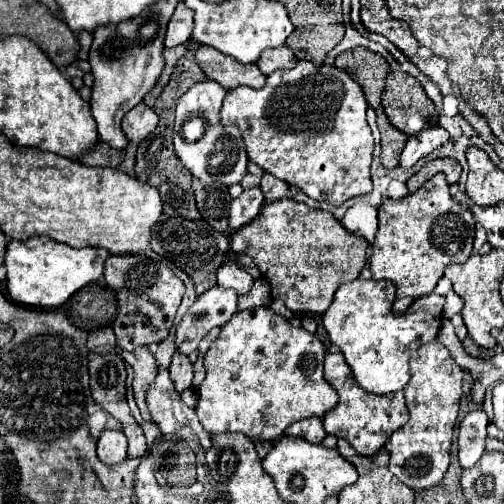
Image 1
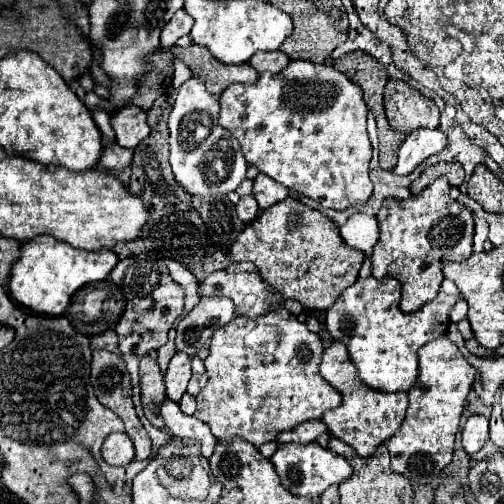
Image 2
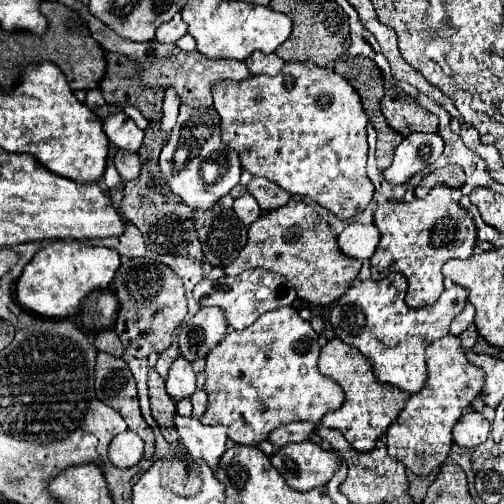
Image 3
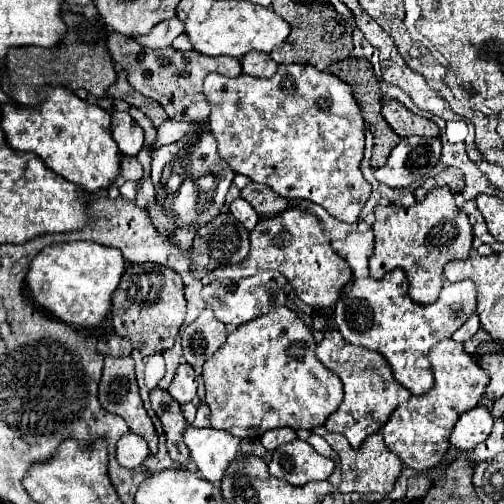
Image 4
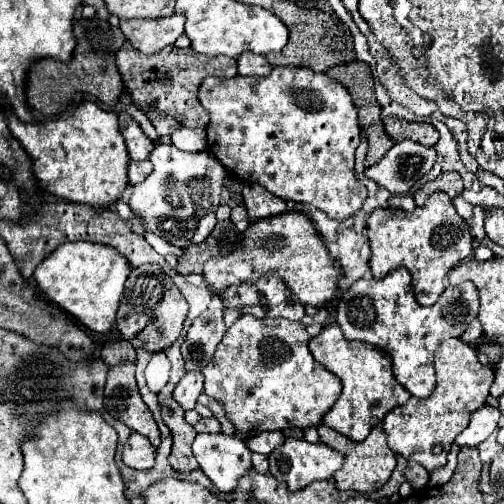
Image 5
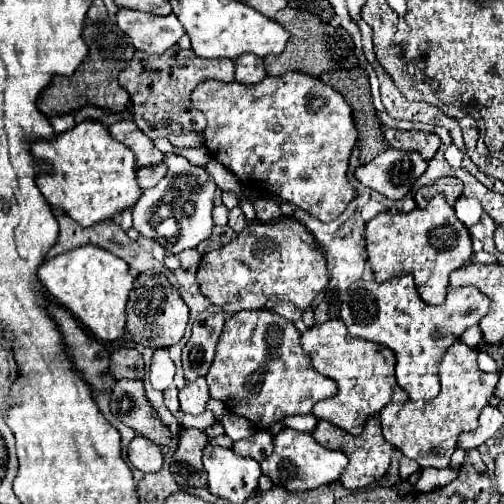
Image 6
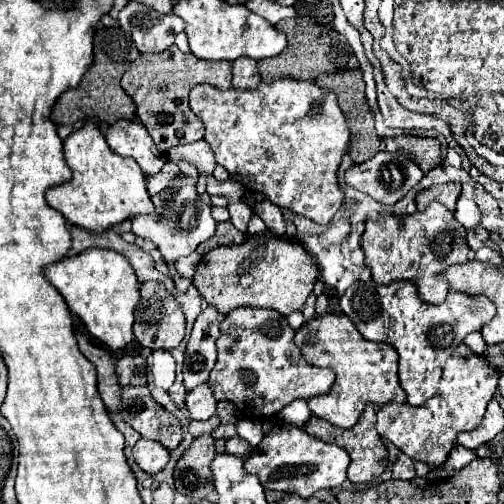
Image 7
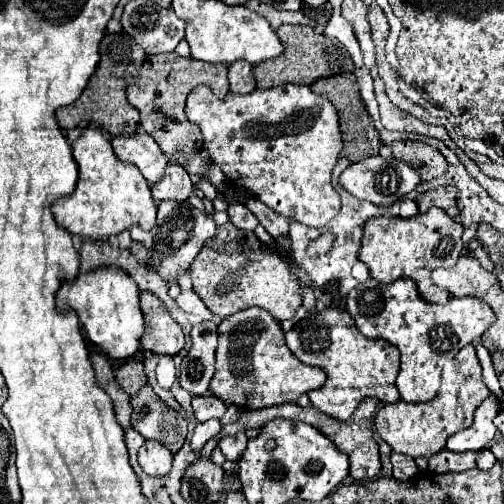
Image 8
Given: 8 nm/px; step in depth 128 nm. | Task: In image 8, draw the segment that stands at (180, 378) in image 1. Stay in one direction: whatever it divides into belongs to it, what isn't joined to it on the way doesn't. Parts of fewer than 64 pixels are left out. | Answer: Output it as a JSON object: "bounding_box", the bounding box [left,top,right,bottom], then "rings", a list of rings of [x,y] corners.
{"bounding_box":[192,396,226,422],"rings":[[[198,396],[192,400],[192,408],[194,408],[194,416],[198,422],[206,422],[210,418],[222,418],[226,412],[226,404],[222,400],[218,400],[216,396]]]}

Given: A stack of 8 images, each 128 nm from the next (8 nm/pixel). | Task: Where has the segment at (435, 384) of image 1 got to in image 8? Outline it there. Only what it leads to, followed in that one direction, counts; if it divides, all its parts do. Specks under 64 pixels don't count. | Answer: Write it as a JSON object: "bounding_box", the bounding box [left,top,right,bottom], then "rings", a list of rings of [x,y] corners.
{"bounding_box":[374,344,490,458],"rings":[[[472,344],[464,346],[456,358],[448,360],[442,370],[442,386],[440,392],[430,402],[420,404],[408,404],[408,402],[394,402],[386,404],[378,410],[374,418],[374,428],[382,436],[384,442],[392,446],[394,452],[400,452],[410,458],[430,458],[438,454],[444,446],[448,436],[456,434],[458,430],[464,430],[472,424],[474,410],[490,396],[484,380],[482,380],[482,368],[476,356],[476,348]]]}

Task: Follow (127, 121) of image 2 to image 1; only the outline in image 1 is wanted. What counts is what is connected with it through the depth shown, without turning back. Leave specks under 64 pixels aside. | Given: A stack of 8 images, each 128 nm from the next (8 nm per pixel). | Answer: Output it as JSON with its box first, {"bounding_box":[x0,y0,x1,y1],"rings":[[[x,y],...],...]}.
{"bounding_box":[122,102,158,144],"rings":[[[140,102],[122,118],[122,132],[130,144],[138,144],[156,128],[156,124],[158,124],[156,112],[144,102]]]}

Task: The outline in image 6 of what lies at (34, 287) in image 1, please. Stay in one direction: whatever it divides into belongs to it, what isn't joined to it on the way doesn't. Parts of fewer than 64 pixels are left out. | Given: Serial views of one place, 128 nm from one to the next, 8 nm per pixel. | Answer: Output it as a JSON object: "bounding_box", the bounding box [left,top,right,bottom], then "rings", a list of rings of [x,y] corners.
{"bounding_box":[38,244,134,342],"rings":[[[94,244],[80,246],[72,252],[46,260],[38,270],[38,278],[42,280],[46,292],[68,308],[72,316],[88,326],[100,340],[114,342],[124,334],[126,302],[134,276],[128,264],[118,256],[112,256],[112,252],[104,252]]]}

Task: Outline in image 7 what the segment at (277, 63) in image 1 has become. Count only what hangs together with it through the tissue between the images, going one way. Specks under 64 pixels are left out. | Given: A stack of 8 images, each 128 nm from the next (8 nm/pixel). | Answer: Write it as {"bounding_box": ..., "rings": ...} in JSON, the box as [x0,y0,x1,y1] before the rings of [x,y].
{"bounding_box":[232,58,260,90],"rings":[[[238,58],[232,62],[232,86],[242,90],[252,90],[260,84],[260,74],[256,68],[256,62],[248,58]]]}

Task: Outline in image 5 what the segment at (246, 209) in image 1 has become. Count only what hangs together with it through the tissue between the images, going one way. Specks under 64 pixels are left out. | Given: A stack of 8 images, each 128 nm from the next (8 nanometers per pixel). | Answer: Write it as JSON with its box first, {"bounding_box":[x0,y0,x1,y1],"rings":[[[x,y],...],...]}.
{"bounding_box":[230,206,250,232],"rings":[[[234,206],[234,208],[232,208],[230,222],[236,226],[236,230],[238,230],[238,232],[244,232],[244,230],[248,228],[248,224],[250,224],[246,208],[244,208],[244,206]]]}

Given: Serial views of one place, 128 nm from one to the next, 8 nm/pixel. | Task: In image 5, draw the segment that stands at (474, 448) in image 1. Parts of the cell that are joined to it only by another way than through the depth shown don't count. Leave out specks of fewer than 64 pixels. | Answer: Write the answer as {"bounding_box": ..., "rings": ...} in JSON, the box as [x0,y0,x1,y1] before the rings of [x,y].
{"bounding_box":[456,406,500,448],"rings":[[[482,406],[482,408],[478,408],[470,416],[468,428],[464,428],[456,436],[456,444],[460,448],[482,444],[498,428],[498,422],[500,422],[500,410],[498,408],[494,408],[494,406]]]}

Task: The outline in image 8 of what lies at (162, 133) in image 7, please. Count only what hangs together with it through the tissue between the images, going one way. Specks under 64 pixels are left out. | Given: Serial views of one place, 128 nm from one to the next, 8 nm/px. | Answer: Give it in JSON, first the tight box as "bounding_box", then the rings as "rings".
{"bounding_box":[126,52,228,158],"rings":[[[176,52],[170,54],[154,54],[144,60],[144,66],[140,70],[140,80],[132,84],[126,90],[128,102],[136,106],[140,112],[140,126],[144,132],[148,132],[162,152],[168,158],[174,158],[174,152],[198,152],[202,144],[200,128],[196,128],[186,116],[184,116],[184,104],[186,96],[196,86],[208,86],[218,98],[224,98],[228,94],[228,68],[222,64],[208,64],[208,62],[196,62],[194,58],[182,58]]]}

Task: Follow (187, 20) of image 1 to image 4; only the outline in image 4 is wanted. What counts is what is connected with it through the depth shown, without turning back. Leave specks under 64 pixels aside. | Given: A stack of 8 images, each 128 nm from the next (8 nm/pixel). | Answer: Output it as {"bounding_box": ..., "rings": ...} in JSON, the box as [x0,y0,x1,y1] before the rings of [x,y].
{"bounding_box":[134,16,184,50],"rings":[[[174,16],[170,20],[156,24],[148,34],[140,34],[140,36],[134,36],[134,38],[140,46],[158,50],[158,48],[168,48],[172,44],[172,40],[176,36],[180,36],[182,32],[184,32],[184,24]]]}

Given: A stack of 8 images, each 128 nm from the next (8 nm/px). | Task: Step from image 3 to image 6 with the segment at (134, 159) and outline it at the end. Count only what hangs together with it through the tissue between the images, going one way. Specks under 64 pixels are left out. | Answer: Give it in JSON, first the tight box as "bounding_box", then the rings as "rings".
{"bounding_box":[138,164,168,188],"rings":[[[160,164],[156,168],[138,168],[138,184],[140,188],[154,188],[164,176],[166,176],[168,168],[166,164]]]}

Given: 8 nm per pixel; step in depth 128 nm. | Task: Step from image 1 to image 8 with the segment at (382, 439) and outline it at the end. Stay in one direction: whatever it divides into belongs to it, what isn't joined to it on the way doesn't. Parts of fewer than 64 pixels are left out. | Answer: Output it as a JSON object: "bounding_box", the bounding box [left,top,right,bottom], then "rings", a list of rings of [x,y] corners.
{"bounding_box":[286,308,400,420],"rings":[[[324,308],[322,312],[308,312],[306,318],[298,320],[286,334],[286,346],[304,364],[318,366],[326,372],[324,386],[308,392],[308,398],[312,406],[336,420],[348,420],[366,396],[374,396],[384,404],[400,400],[398,388],[394,386],[400,368],[398,348],[388,340],[370,340],[362,336],[346,310]]]}

